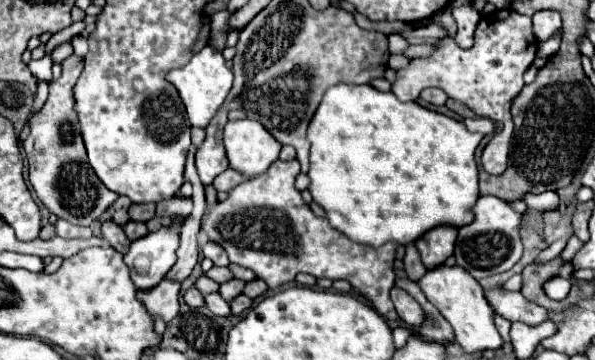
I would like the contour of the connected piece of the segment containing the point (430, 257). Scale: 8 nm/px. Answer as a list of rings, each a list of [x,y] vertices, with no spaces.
[[[447,224],[431,228],[421,238],[417,238],[415,246],[421,252],[421,260],[423,260],[425,268],[443,264],[453,254],[455,240],[457,240],[457,228],[455,226],[451,228]]]

